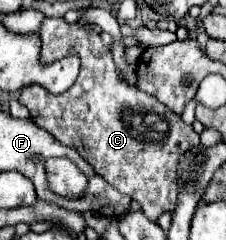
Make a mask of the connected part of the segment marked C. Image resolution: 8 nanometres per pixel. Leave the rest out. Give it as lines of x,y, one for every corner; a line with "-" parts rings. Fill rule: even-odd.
44,18
40,24
40,38
42,38
42,62
50,64
58,58
76,54
82,60
82,68
76,82
62,94
52,94
42,86
30,86
20,90
18,98
30,110
30,118
40,128
56,136
62,144
78,150
78,154
92,166
94,174
104,178
112,188
130,194
134,202
142,206
142,212
150,220
158,220
158,216
166,210
172,212
178,200
178,184
176,184
178,158
194,144
200,144
200,136
194,132
194,128
190,124
184,124
178,114
170,112
170,108
154,100
154,96
122,82
120,78
116,78
116,74
110,74
110,70
116,70
116,66
112,62
110,48
102,44
100,34
88,32
82,24
68,24
64,18

